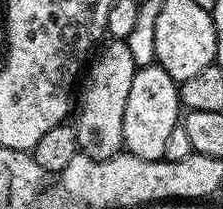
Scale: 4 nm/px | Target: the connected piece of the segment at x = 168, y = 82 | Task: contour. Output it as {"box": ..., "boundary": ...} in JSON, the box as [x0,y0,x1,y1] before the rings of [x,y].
{"box":[123,65,181,160],"boundary":[[[158,65],[140,66],[133,77],[129,97],[125,101],[125,125],[123,145],[137,158],[161,160],[165,156],[165,145],[173,129],[181,123],[179,83]]]}

